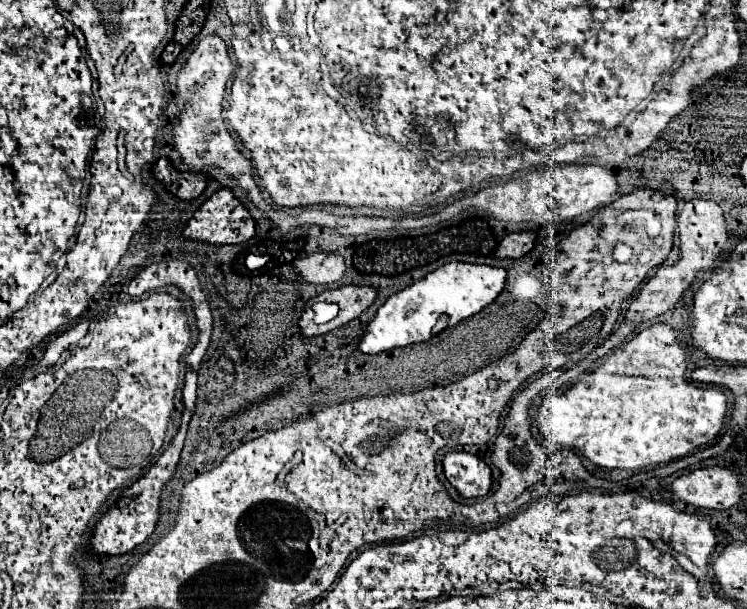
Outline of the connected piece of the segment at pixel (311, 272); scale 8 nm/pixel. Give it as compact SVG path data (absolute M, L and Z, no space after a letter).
M318 251L294 263L294 269L302 273L308 283L332 283L342 277L346 263L336 251Z

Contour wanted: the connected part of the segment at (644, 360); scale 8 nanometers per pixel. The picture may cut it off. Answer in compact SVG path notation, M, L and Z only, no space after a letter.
M658 323L604 357L598 367L584 373L570 389L548 393L536 413L536 421L548 441L580 451L600 467L640 469L670 463L714 443L722 435L728 415L728 399L720 389L700 387L684 375L686 351L674 337L674 327Z

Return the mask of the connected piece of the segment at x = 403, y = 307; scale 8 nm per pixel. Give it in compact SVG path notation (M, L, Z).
M454 261L448 265L438 267L436 271L428 273L420 281L408 285L406 289L394 293L370 321L360 351L362 353L380 353L394 347L404 347L410 343L418 343L422 339L430 339L432 327L440 313L450 315L450 325L460 323L462 319L482 311L490 305L506 287L506 269L492 267L492 265L476 265L476 263L462 263Z

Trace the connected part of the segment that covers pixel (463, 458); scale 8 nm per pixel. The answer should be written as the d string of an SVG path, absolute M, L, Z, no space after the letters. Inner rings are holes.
M450 451L444 461L444 475L462 497L484 497L492 487L492 471L486 461L466 451Z

